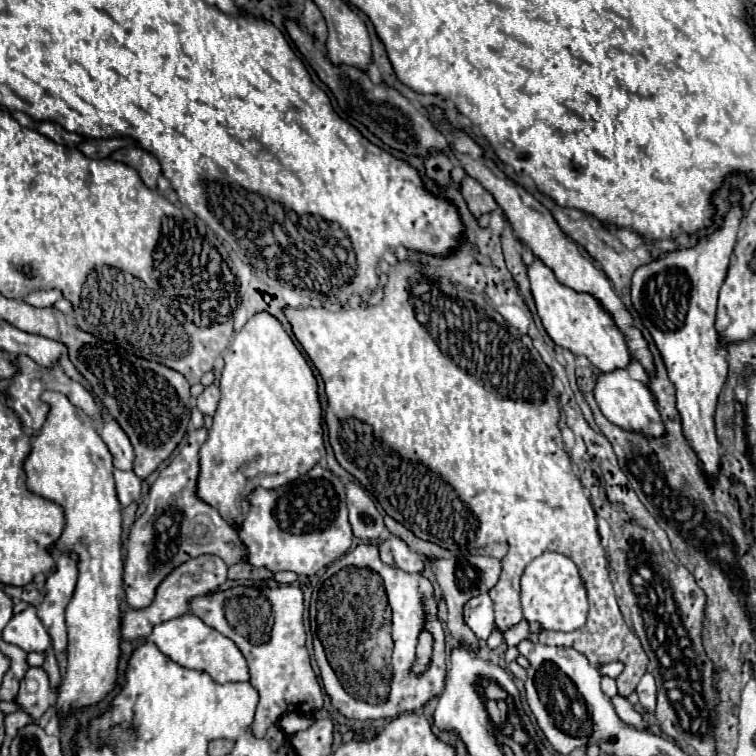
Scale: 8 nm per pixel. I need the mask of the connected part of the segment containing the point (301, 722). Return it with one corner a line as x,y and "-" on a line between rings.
287,713
279,719
279,727
287,733
287,735
293,735
297,731
305,731
307,727
311,727
313,719
305,717
305,715
297,715
297,713

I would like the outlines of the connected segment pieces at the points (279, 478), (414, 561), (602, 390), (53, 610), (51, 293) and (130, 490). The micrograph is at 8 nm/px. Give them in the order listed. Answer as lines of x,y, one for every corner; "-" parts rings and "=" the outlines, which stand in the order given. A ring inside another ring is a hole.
267,311
255,313
241,331
235,333
227,353
225,369
221,373
219,389
221,401
213,417
213,427
207,441
203,443
201,473
197,481
197,495
201,501
215,507
229,525
239,525
247,513
245,497
255,487
275,489
293,479
305,475
325,455
323,425
321,425
321,403
317,393
317,379
301,355
293,339
287,335
277,317
=
391,535
389,539
381,539
377,547
381,561
387,565
399,567
407,573
421,573
425,567
423,559
415,551
411,551
397,535
=
617,369
611,373
599,373
595,385
595,399
603,411
603,415
621,427
623,431
637,431
639,435
649,435
649,439
661,439
665,435
665,427
661,423
661,413
645,385
631,379
625,369
=
61,555
55,559
57,571
47,577
45,599
39,607
39,619
43,615
43,625
47,627
53,649
65,653
67,629
65,629
65,607
73,597
73,587
77,585
77,555
=
49,289
49,291
31,291
25,301
33,307
47,307
53,305
57,299
61,299
61,291
59,289
=
115,469
115,483
117,483
117,499
123,507
133,503
141,493
141,479
133,471

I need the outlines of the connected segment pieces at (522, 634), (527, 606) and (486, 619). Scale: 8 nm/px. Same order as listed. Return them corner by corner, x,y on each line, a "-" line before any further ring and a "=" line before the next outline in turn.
521,621
519,625
515,625
515,627
511,627
511,629
507,629
505,633
503,633
503,641
509,645
509,647
517,647
521,641
525,641
525,639
529,639
534,643
538,643
539,638
538,634
529,633
529,625
525,623
525,621
=
543,553
533,559
521,577
523,619
537,621
543,631
575,631
587,619
587,593
571,559
559,553
=
481,593
465,603
463,621
479,641
487,641
493,631
493,601
489,599
489,593

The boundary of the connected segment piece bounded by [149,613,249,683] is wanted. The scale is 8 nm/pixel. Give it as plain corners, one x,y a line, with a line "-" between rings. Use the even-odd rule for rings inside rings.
185,613
177,619
165,621
153,629
149,639
153,637
153,643
157,649
173,659
175,663
187,667
187,669
199,669
207,671
215,683
229,683
229,681
249,681
249,667
245,663
245,657
241,655
241,649
219,631
207,627
201,619
197,619
193,613

